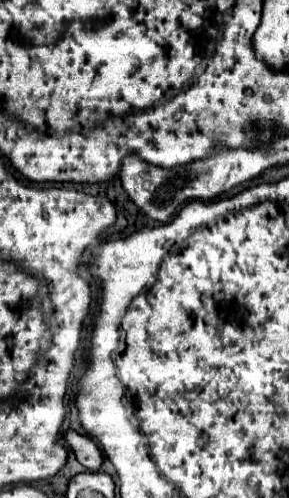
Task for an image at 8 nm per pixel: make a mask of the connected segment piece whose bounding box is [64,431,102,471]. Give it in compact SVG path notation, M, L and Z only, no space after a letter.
M68 431L68 433L64 433L64 441L70 445L70 449L74 451L80 465L84 465L88 471L98 471L100 469L102 453L90 437L80 435L76 431Z

